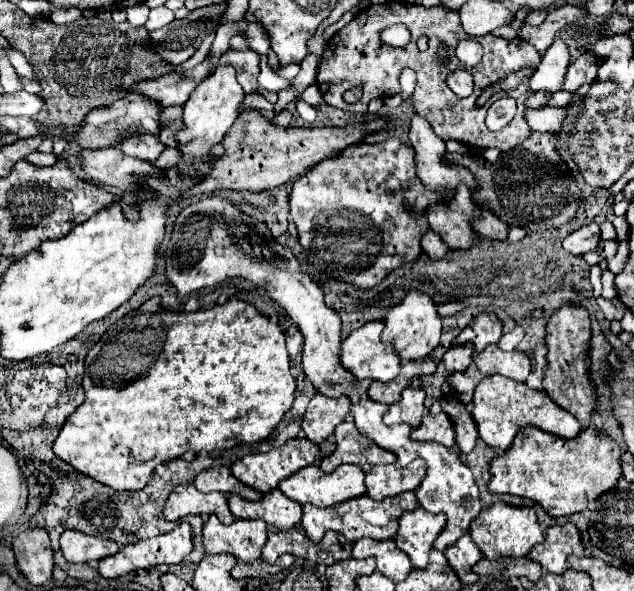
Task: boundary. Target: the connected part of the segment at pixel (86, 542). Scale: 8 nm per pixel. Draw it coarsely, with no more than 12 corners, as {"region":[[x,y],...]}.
{"region":[[64,531],[60,549],[70,563],[118,553],[116,541]]}

